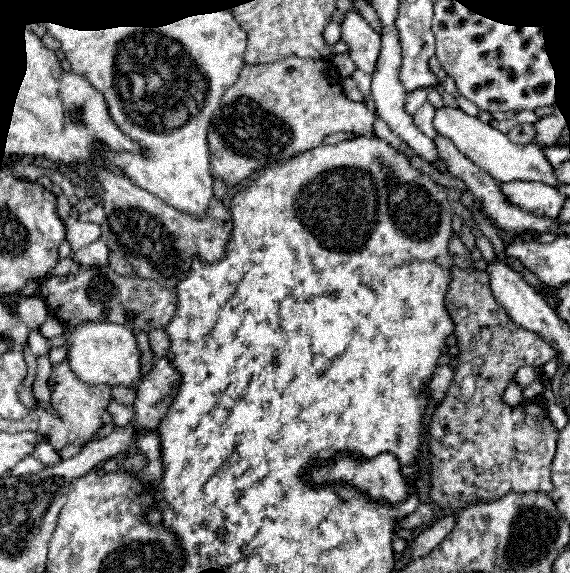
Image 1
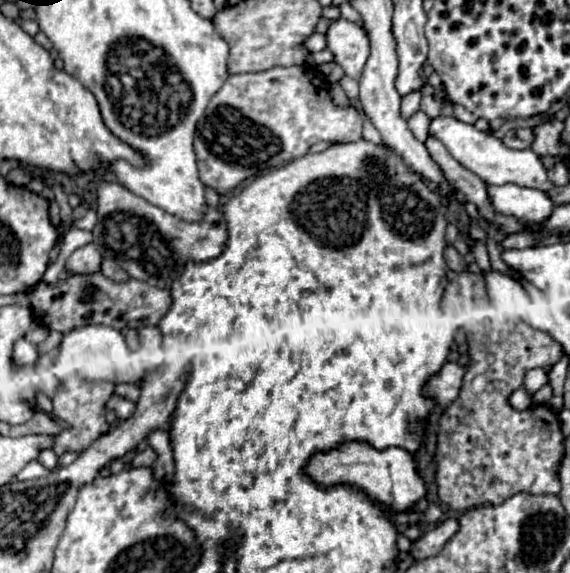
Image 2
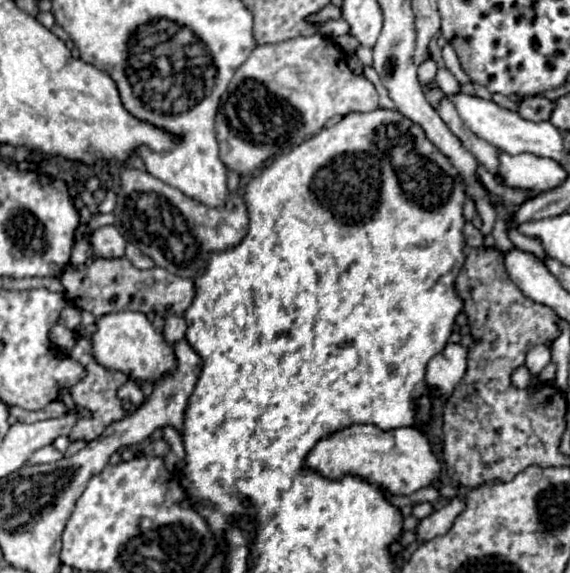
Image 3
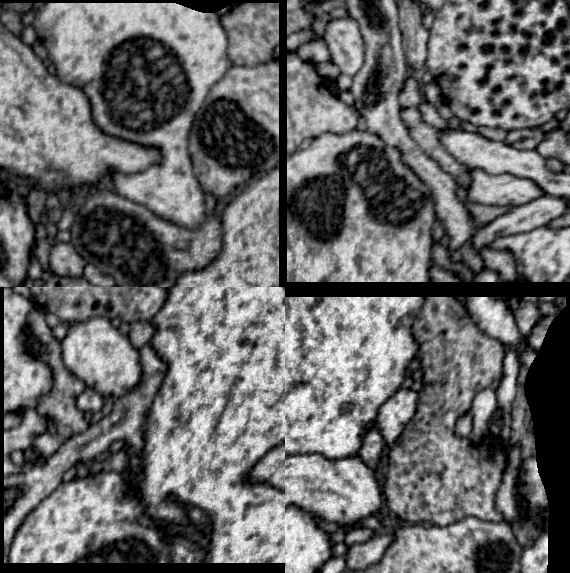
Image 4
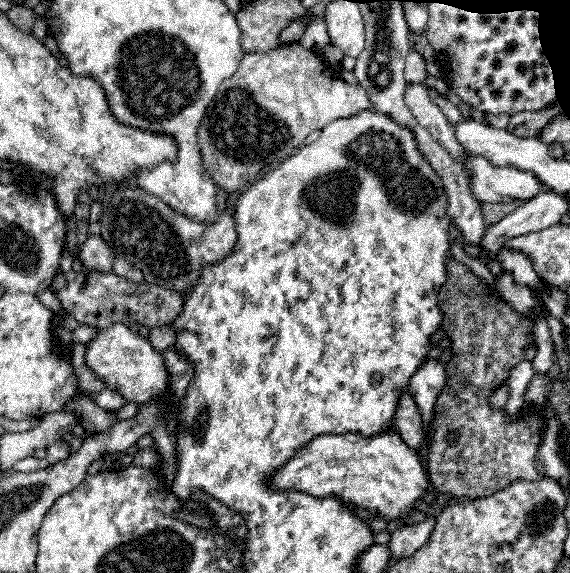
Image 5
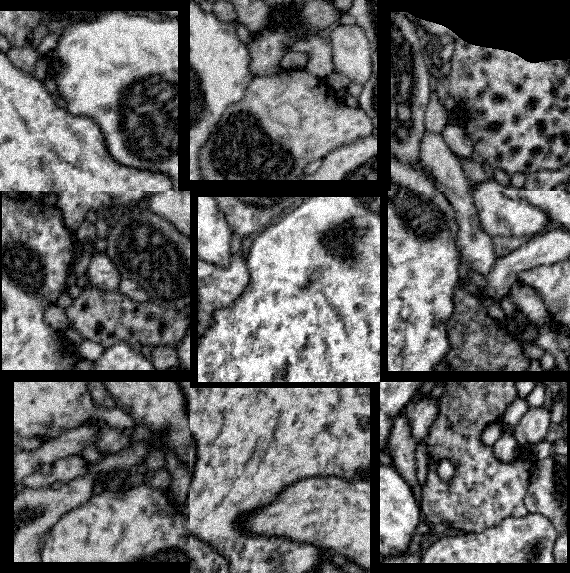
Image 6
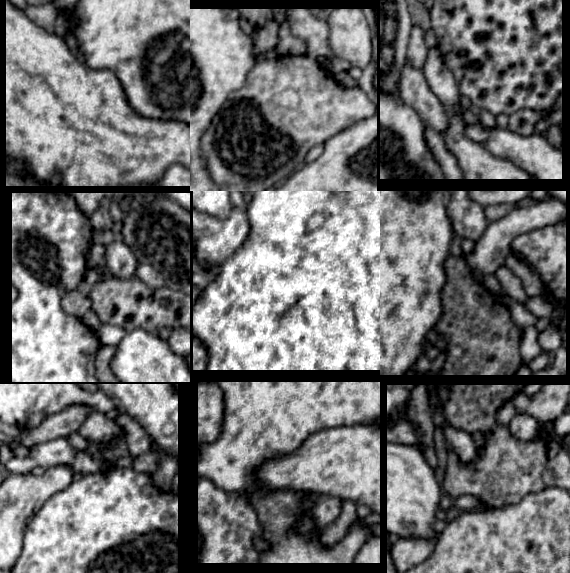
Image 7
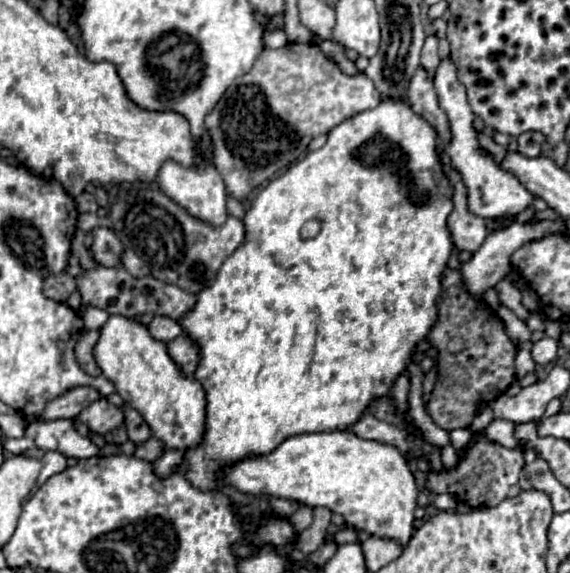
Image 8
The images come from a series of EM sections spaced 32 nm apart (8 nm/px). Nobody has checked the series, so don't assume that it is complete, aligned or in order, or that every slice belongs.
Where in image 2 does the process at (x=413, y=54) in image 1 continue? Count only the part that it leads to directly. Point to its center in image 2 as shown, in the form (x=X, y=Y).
(x=409, y=20)

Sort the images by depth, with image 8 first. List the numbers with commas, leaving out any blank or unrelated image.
8, 7, 6, 5, 4, 3, 2, 1

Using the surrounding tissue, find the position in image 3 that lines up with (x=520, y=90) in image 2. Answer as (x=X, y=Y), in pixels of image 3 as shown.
(x=532, y=63)

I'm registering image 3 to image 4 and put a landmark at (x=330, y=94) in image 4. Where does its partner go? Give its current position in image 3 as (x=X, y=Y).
(x=351, y=68)

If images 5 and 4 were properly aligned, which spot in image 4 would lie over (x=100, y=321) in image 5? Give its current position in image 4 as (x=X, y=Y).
(x=81, y=316)

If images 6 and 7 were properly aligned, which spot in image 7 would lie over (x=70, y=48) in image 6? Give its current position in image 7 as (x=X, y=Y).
(x=86, y=4)

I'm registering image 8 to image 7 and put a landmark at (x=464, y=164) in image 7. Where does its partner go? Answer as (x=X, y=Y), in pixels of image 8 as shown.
(x=470, y=181)

